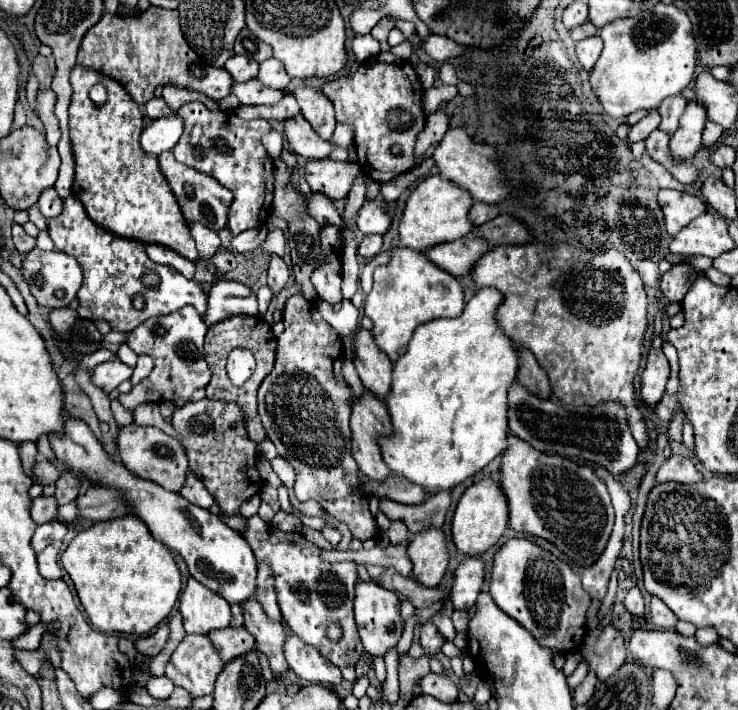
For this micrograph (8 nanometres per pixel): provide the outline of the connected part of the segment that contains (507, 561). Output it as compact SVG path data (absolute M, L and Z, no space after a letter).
M508 540L498 548L490 572L490 596L502 612L520 622L550 650L570 652L584 642L586 614L592 600L582 590L580 576L532 540Z

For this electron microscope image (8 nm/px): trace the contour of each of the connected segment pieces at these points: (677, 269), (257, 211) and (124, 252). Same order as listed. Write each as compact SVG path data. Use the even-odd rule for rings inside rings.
M680 264L680 266L672 266L666 274L662 274L662 280L660 280L660 290L662 294L668 298L668 302L680 302L682 300L682 284L686 284L686 276L692 274L694 268L692 266L686 266L686 264Z
M188 102L178 110L184 120L184 132L174 146L178 162L216 178L224 188L234 194L228 210L228 230L238 236L244 230L258 228L270 214L274 196L274 162L260 144L262 136L272 132L268 120L242 120L236 112L208 110L200 102Z
M76 196L64 198L62 214L48 220L48 232L56 250L66 252L82 264L84 282L76 294L80 306L88 308L96 318L110 322L116 332L132 332L152 316L172 314L192 304L202 316L206 312L206 294L196 280L188 280L174 268L156 264L146 254L146 244L112 236L112 232L96 226Z

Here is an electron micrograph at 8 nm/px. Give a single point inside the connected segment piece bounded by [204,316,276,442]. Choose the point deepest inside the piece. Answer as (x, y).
(241, 331)

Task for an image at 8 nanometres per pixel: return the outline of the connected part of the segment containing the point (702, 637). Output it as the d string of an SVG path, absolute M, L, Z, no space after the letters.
M698 628L696 630L696 638L700 644L712 644L718 642L720 638L716 636L716 628Z

